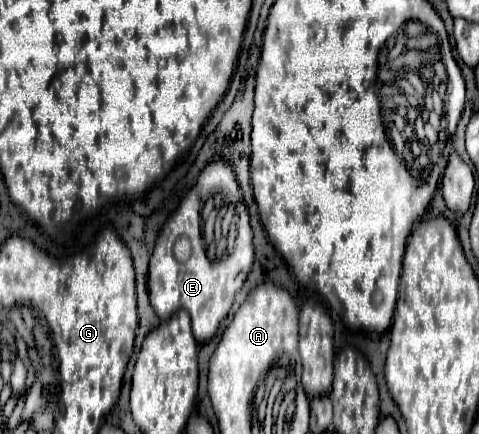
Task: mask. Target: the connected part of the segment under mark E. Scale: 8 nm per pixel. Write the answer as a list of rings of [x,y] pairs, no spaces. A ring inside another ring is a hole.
[[[219,156],[219,158],[215,158],[215,162],[207,164],[201,170],[197,184],[185,194],[179,208],[171,214],[171,218],[161,228],[161,234],[157,236],[155,250],[151,254],[149,276],[147,276],[151,306],[155,308],[159,318],[169,318],[169,314],[173,314],[173,310],[185,308],[191,316],[195,338],[199,342],[207,342],[217,332],[221,320],[225,320],[225,316],[229,314],[233,298],[239,292],[239,288],[243,286],[243,282],[247,280],[247,274],[249,274],[253,262],[255,262],[253,230],[251,230],[251,220],[249,220],[247,206],[243,202],[241,188],[237,184],[237,174],[235,174],[231,162],[223,156]],[[217,192],[231,194],[231,198],[235,202],[237,242],[235,242],[235,250],[231,256],[227,256],[225,260],[211,262],[207,258],[207,252],[205,252],[205,246],[201,240],[201,206],[203,206],[203,200],[207,200],[209,196],[213,196]],[[181,236],[189,238],[189,242],[191,242],[191,256],[187,262],[177,262],[173,256],[173,246],[175,246],[177,238],[181,238]]]

